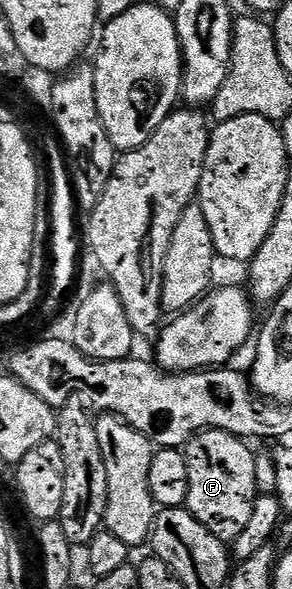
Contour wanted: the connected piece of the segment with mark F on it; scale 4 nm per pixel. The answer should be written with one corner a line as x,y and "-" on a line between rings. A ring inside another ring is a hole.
209,429
196,435
185,446
189,467
189,495
185,508
225,543
234,543
249,527
259,493
256,454
251,453
247,445
250,444
242,437
234,437
220,429

